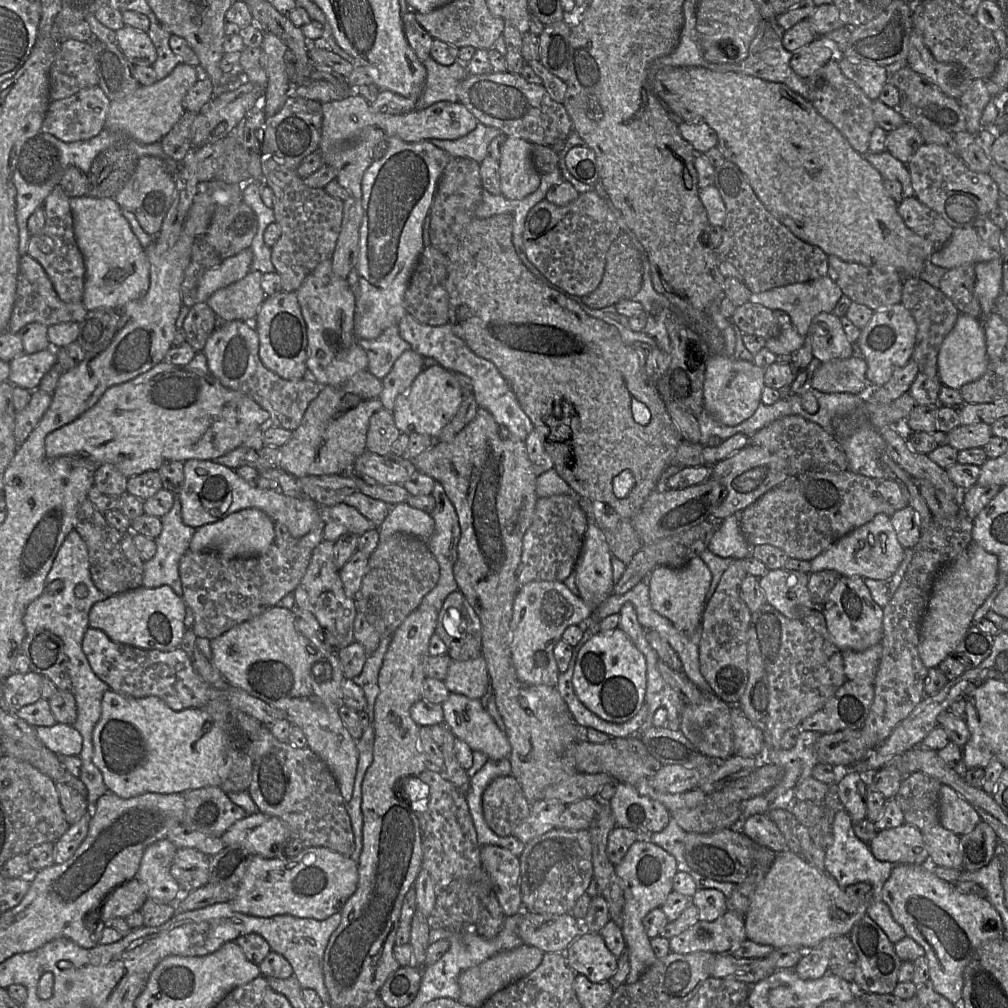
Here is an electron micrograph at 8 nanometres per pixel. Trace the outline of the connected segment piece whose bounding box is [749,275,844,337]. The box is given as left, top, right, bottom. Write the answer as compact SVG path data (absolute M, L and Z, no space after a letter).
M825 275L808 282L794 283L764 292L752 293L749 302L763 305L771 310L786 312L791 318L792 326L805 337L814 317L820 313L832 312L843 295L841 288L828 275Z

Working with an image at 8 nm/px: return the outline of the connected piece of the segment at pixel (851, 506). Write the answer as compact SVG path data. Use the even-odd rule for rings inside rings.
M850 470L837 473L807 471L791 476L737 515L741 530L751 546L770 544L783 550L790 558L811 562L812 559L836 541L852 530L868 523L876 515L892 516L897 511L878 492L879 481L881 480L857 474Z

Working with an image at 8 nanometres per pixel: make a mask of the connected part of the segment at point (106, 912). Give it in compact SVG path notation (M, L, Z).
M134 878L116 888L100 908L100 918L106 922L112 918L125 919L130 914L140 911L148 898L144 885Z

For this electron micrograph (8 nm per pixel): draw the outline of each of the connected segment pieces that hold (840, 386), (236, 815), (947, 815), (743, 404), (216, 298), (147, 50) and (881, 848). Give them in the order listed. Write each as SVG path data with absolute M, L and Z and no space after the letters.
M860 357L833 359L815 371L812 385L825 393L859 394L866 388L876 388L867 377L867 363Z
M218 786L189 790L184 799L182 823L211 836L221 838L235 822L247 816Z
M942 785L939 793L939 821L945 829L963 835L971 832L982 819L954 789Z
M711 355L704 372L704 409L710 416L727 426L736 426L757 410L761 403L765 368L753 362L727 355Z
M250 270L239 281L215 291L207 305L223 321L242 320L252 324L267 295L261 287L263 273Z
M129 25L116 30L116 44L134 65L152 66L157 58L156 48L147 32Z
M906 822L892 829L878 830L868 846L880 861L930 864L922 831Z

